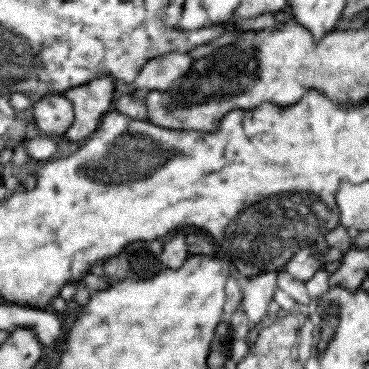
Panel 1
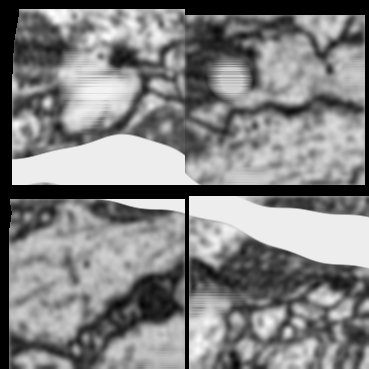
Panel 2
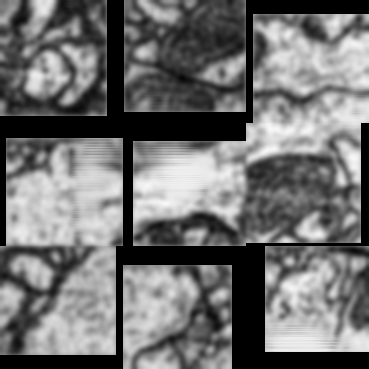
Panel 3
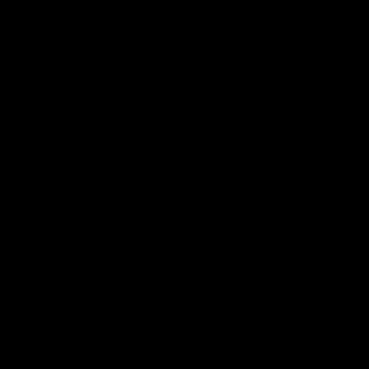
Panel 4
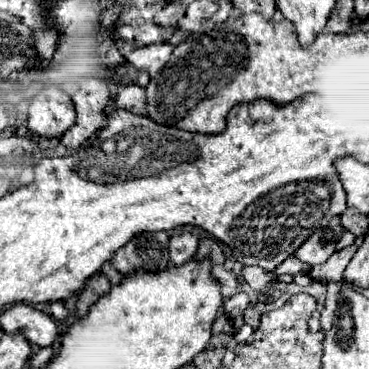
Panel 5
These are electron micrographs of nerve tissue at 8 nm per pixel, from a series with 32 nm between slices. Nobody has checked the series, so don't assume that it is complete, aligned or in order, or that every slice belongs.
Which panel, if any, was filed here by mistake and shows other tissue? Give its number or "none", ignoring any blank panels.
none

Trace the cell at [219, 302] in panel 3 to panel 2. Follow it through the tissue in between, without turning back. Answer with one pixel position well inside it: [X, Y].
[245, 348]

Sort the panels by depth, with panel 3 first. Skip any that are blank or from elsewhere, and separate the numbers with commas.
3, 5, 2, 1

